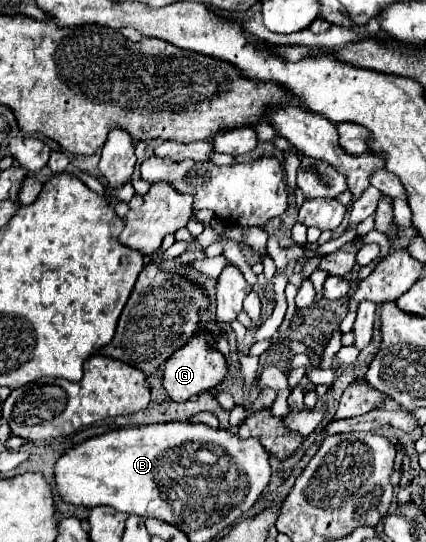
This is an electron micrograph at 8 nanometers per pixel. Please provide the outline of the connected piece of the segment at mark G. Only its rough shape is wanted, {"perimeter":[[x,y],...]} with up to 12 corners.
{"perimeter":[[200,328],[162,366],[174,402],[214,388],[226,358]]}

